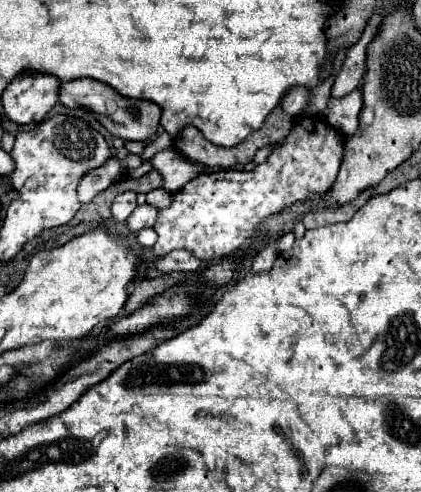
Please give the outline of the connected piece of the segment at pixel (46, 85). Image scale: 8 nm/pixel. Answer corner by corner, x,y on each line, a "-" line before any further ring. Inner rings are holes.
43,73
17,75
1,95
5,115
19,125
41,123
59,101
59,85
55,77

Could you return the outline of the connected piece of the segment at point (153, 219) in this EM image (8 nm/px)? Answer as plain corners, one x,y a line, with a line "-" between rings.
139,205
135,211
133,211
133,215
129,215
129,219
127,219
127,223
125,223
125,227
127,227
127,231
131,231
131,233
137,233
139,229
143,229
143,227
153,227
155,223
157,223
157,213
159,213
159,209
157,207
153,207
153,205

